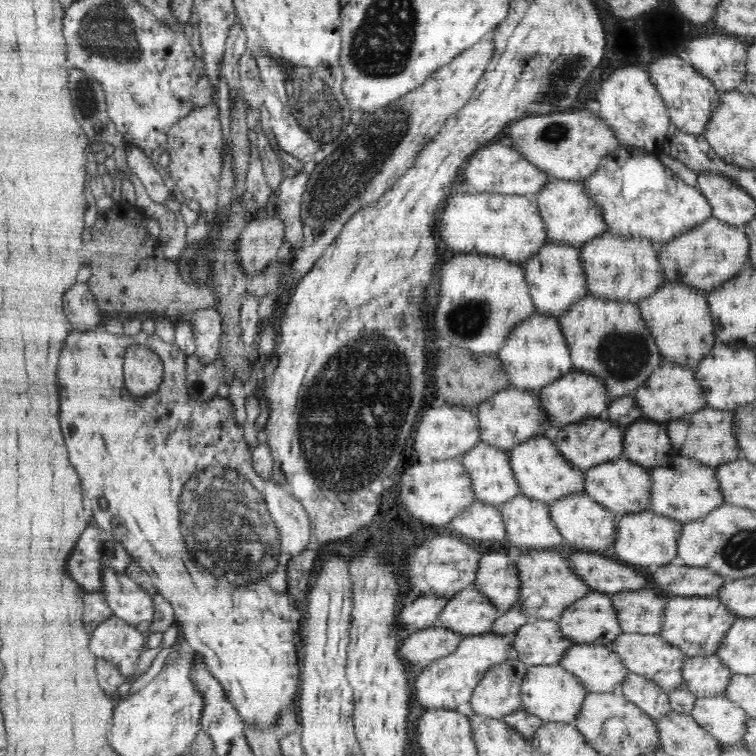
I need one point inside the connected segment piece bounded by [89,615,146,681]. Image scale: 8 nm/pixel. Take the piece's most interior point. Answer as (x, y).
(114, 639)

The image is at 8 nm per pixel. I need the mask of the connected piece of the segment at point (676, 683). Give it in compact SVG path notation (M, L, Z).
M620 633L617 640L608 647L621 658L622 664L629 672L645 676L665 691L684 686L682 665L686 656L679 648L668 644L659 634Z

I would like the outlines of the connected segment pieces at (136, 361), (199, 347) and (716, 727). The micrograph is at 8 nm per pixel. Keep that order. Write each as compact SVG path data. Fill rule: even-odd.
M143 344L128 346L123 372L127 389L136 397L156 391L165 376L160 357Z
M215 308L201 309L189 314L196 342L195 354L202 364L213 364L219 358L222 336L222 316Z
M724 694L695 700L692 718L721 745L743 745L745 712Z

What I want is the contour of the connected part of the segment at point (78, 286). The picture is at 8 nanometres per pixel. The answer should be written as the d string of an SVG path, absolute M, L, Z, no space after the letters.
M76 282L70 290L66 290L62 301L63 312L67 316L71 329L86 332L102 324L102 314L87 283Z

